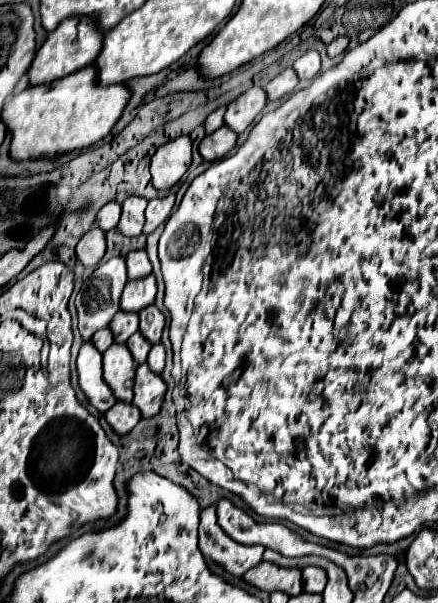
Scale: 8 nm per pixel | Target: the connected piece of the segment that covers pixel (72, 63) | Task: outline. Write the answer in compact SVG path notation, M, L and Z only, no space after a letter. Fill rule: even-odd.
M81 16L81 18L63 20L57 26L57 30L47 36L45 44L37 50L35 60L31 62L31 68L27 70L29 86L59 80L59 76L69 76L71 72L77 72L79 68L85 68L87 64L91 64L97 58L101 42L103 42L103 32L99 32L93 18Z

